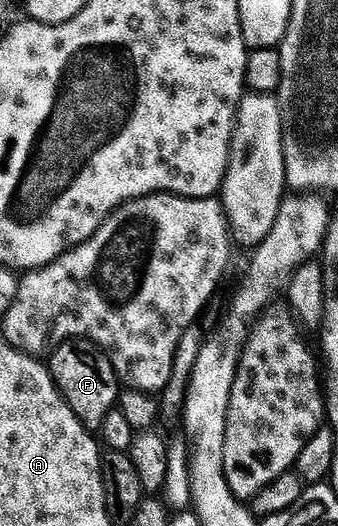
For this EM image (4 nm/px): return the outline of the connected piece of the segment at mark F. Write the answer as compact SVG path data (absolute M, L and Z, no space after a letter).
M72 338L60 344L49 357L49 367L53 382L65 398L69 410L89 430L99 430L103 419L117 408L121 393L121 381L111 365L111 359L100 350L98 344L90 340Z

